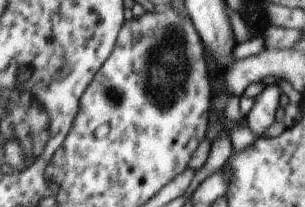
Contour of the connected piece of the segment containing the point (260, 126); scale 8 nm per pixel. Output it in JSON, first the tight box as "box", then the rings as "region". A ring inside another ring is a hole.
{"box":[244,80,281,138],"region":[[[272,80],[265,81],[262,92],[253,99],[254,104],[250,112],[244,117],[247,129],[259,138],[264,131],[275,121],[276,109],[281,106],[281,92]]]}

